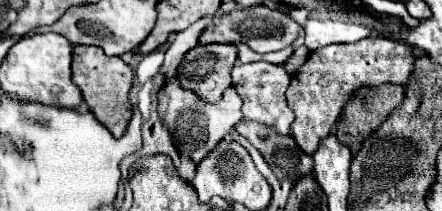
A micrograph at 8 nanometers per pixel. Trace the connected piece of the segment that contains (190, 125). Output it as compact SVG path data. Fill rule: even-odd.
M171 79L161 91L159 91L159 105L157 105L157 113L161 117L161 121L167 125L173 145L177 147L179 155L189 157L193 163L201 163L203 157L207 157L209 151L215 149L215 145L237 125L237 121L243 119L241 115L241 97L237 95L237 91L233 87L229 87L225 91L225 95L221 97L219 103L211 105L201 101L195 93L185 91L179 87L177 79Z

